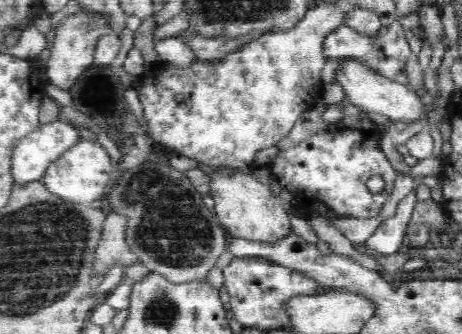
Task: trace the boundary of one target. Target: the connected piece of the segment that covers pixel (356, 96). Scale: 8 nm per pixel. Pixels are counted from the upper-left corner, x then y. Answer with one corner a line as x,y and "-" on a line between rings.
337,58
340,70
336,71
335,80
343,87
343,91
351,105
357,105
359,109
371,113
381,113
391,120
403,122
418,122
424,116
424,103
421,98
413,93
403,82
391,81
371,68
367,68
360,60
355,58

